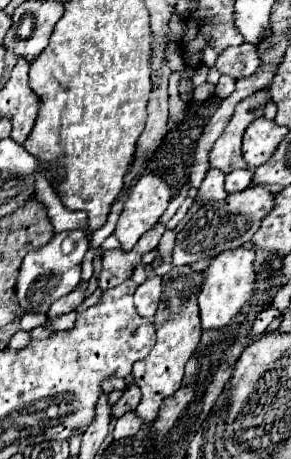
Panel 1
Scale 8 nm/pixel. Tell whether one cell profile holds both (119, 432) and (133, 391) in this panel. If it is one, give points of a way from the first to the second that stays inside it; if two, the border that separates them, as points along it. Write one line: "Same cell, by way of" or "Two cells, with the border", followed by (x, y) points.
Two cells, with the border (114, 419), (120, 418), (121, 416), (123, 416), (125, 412), (135, 411)

